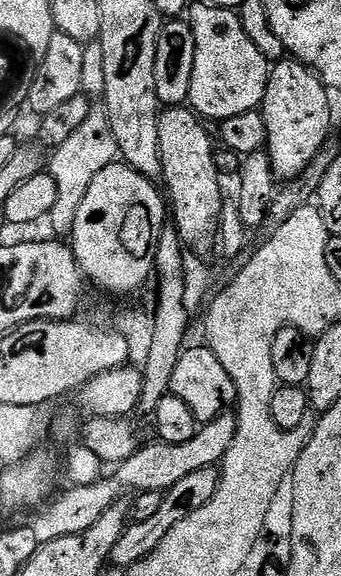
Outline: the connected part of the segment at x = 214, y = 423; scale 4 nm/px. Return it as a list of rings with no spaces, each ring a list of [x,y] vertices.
[[[227,412],[199,427],[194,438],[186,444],[162,443],[156,440],[146,447],[143,445],[132,457],[117,465],[113,471],[115,473],[108,478],[102,476],[94,484],[72,486],[68,488],[68,492],[60,496],[58,494],[40,510],[42,512],[35,519],[31,519],[30,525],[37,533],[40,543],[53,541],[54,538],[80,536],[98,522],[98,518],[114,501],[131,495],[128,493],[132,491],[138,494],[148,491],[164,493],[179,479],[186,478],[191,471],[219,465],[234,442],[236,429],[235,413]]]

